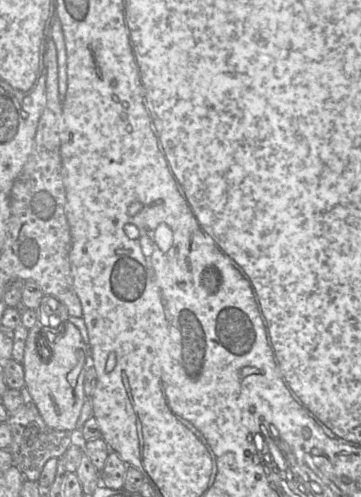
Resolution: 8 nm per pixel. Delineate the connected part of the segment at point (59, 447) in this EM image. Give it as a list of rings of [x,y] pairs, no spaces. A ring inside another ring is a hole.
[[[26,387],[20,391],[24,402],[19,409],[9,414],[6,421],[12,434],[12,441],[6,449],[12,454],[14,465],[22,472],[24,478],[38,481],[45,463],[50,458],[61,458],[71,445],[71,431],[58,431],[47,426]]]

